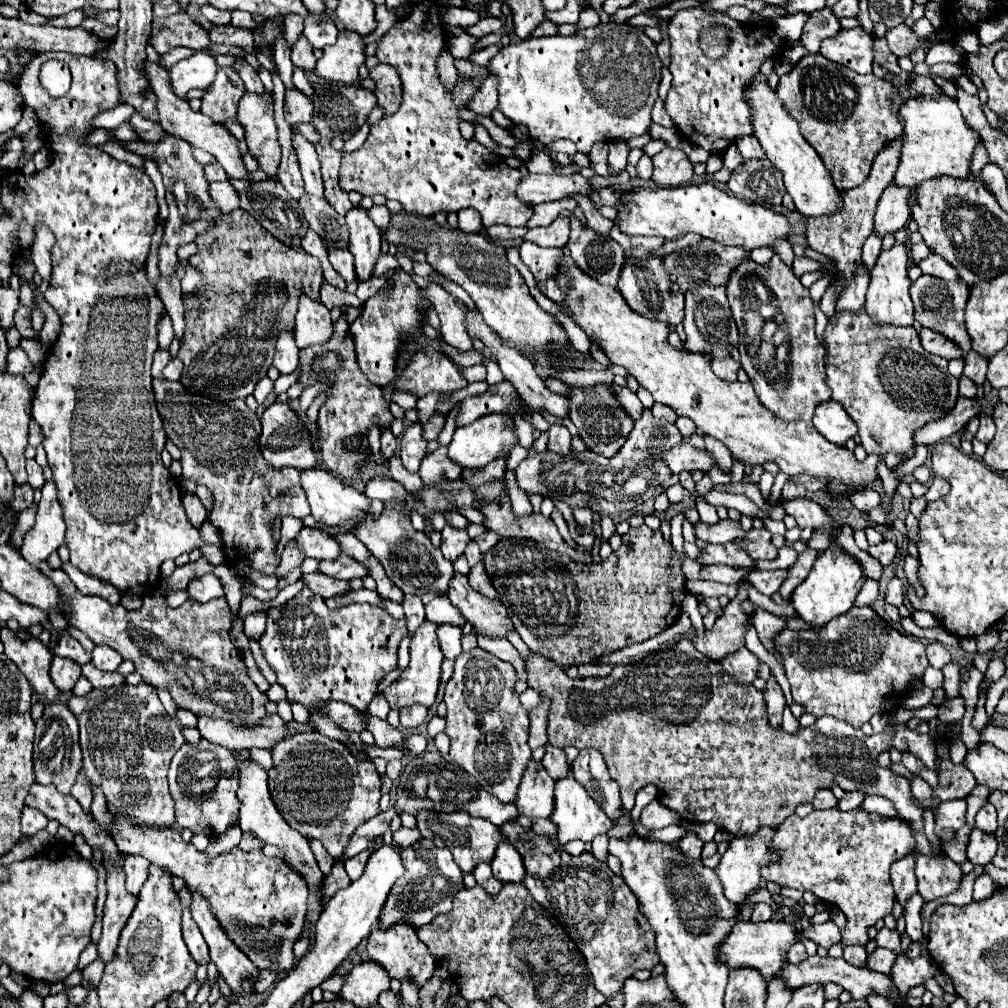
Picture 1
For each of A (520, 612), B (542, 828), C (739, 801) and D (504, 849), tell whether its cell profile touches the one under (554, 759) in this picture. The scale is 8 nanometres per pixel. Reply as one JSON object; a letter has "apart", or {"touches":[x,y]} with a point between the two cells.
{"A":"apart","B":"apart","C":{"touches":[555,746]},"D":"apart"}

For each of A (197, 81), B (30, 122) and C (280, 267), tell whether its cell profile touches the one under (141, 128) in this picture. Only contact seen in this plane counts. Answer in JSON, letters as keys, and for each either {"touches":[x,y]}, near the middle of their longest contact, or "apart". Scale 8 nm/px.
{"A":"apart","B":"apart","C":"apart"}

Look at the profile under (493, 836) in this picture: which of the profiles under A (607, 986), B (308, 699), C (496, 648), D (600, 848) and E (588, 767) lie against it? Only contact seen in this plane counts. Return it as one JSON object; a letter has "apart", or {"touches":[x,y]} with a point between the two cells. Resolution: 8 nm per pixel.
{"A":{"touches":[500,832]},"B":"apart","C":"apart","D":"apart","E":"apart"}

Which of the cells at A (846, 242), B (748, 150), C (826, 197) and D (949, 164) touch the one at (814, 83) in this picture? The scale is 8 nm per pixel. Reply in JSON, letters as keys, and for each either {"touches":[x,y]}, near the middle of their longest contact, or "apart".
{"A":{"touches":[871,167]},"B":"apart","C":{"touches":[808,142]},"D":{"touches":[899,113]}}

